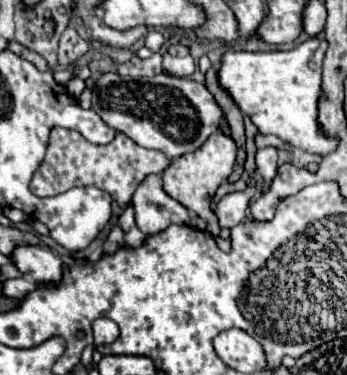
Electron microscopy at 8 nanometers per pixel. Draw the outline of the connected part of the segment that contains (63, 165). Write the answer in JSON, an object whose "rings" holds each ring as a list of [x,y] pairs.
{"rings":[[[53,127],[45,159],[33,173],[29,187],[37,197],[51,197],[65,193],[77,185],[95,185],[99,189],[109,191],[121,207],[127,207],[137,185],[149,173],[165,171],[167,165],[169,157],[165,157],[161,151],[143,149],[123,133],[117,132],[115,139],[108,145],[95,145],[85,141],[85,137],[79,131]]]}

